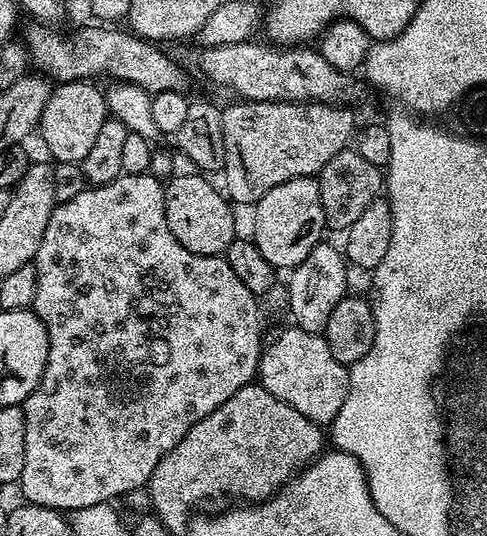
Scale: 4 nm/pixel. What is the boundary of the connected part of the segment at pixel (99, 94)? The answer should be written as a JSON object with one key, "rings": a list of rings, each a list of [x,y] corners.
{"rings":[[[61,81],[53,88],[50,99],[46,101],[46,111],[38,126],[38,137],[48,148],[47,156],[53,162],[74,161],[82,163],[96,142],[102,123],[109,120],[108,104],[104,89],[92,81]]]}

